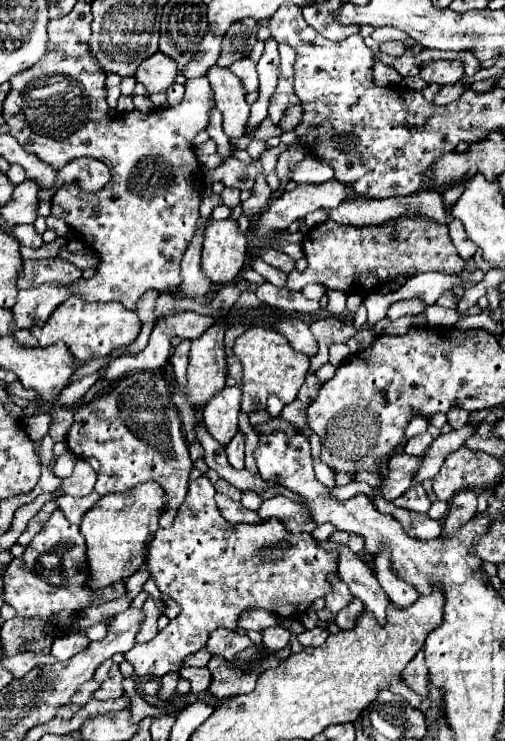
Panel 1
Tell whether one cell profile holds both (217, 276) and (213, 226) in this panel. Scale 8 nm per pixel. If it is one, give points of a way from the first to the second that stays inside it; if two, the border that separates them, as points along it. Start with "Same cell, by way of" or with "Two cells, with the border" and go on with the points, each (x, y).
Same cell, by way of (221, 268), (216, 247)

